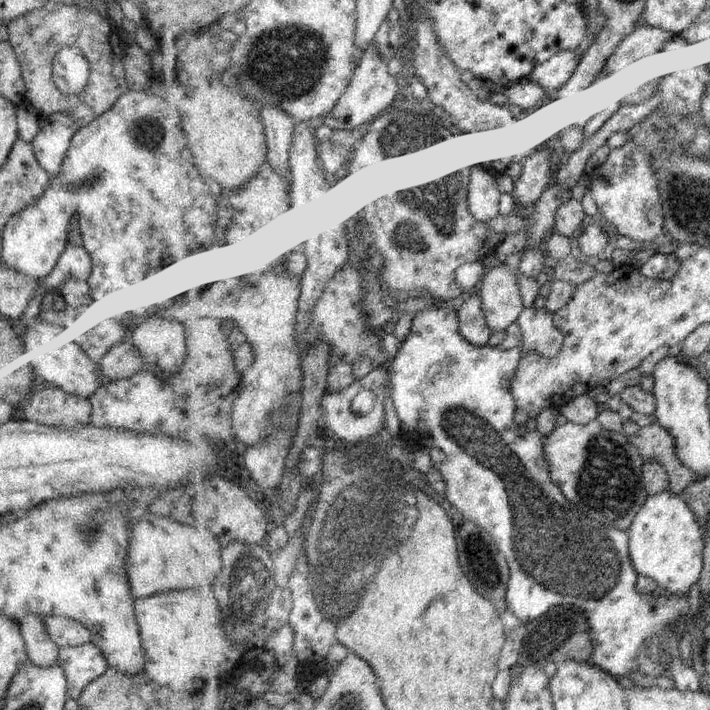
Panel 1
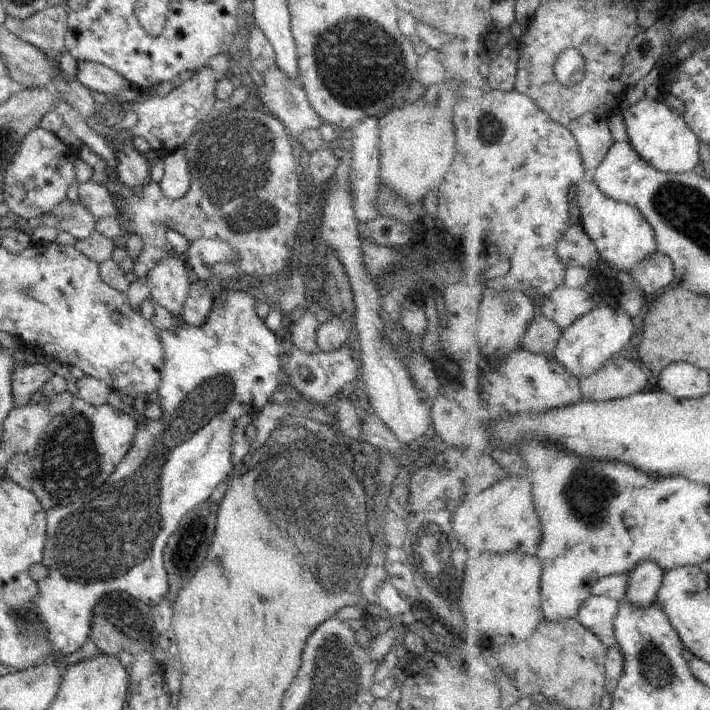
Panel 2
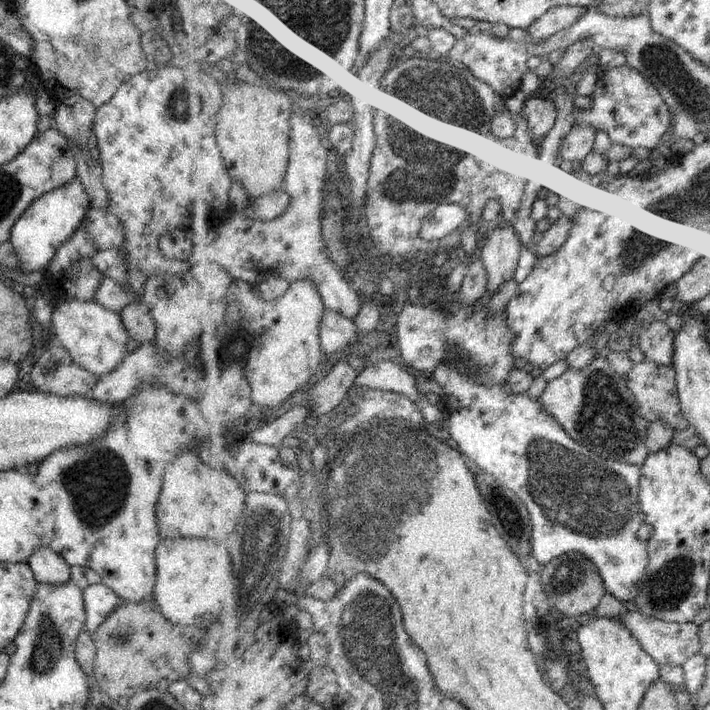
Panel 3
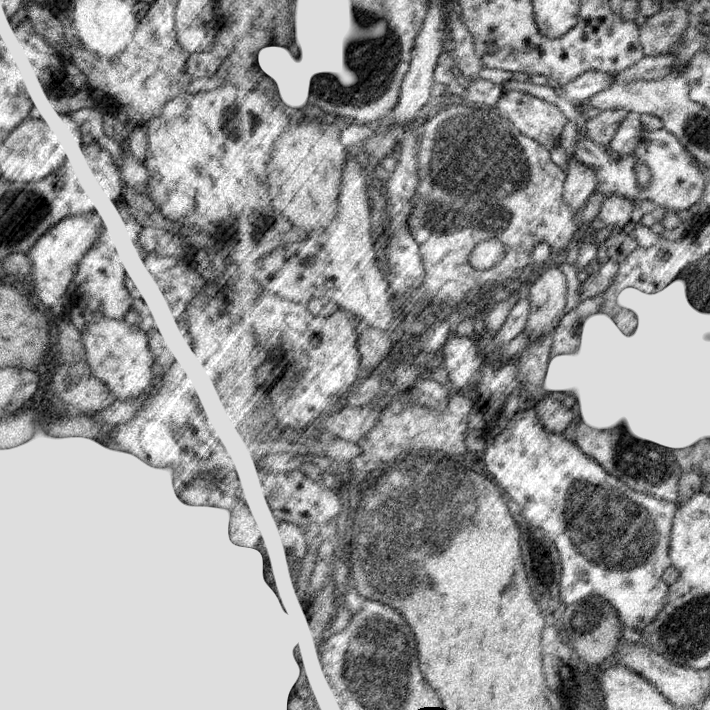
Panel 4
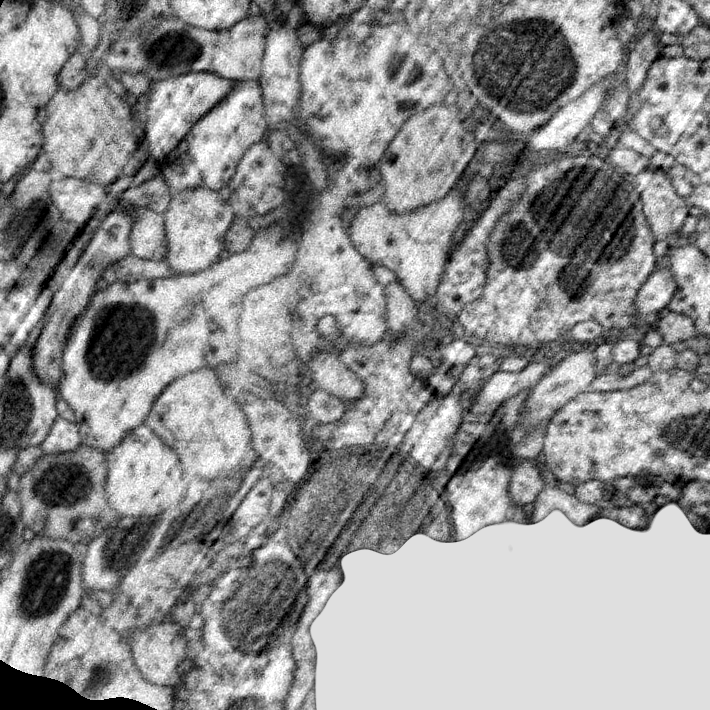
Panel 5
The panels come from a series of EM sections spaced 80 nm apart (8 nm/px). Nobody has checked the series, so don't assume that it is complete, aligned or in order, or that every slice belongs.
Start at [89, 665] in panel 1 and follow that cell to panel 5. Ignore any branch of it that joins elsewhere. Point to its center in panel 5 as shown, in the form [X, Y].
[63, 435]

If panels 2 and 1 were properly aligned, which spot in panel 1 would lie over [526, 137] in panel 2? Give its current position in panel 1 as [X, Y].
[117, 140]

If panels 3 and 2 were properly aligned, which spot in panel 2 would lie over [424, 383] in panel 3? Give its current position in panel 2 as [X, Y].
[256, 414]

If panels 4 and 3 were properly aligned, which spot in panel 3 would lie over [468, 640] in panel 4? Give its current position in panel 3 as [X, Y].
[448, 602]

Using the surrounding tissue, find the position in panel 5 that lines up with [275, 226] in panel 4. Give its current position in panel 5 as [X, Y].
[379, 179]

